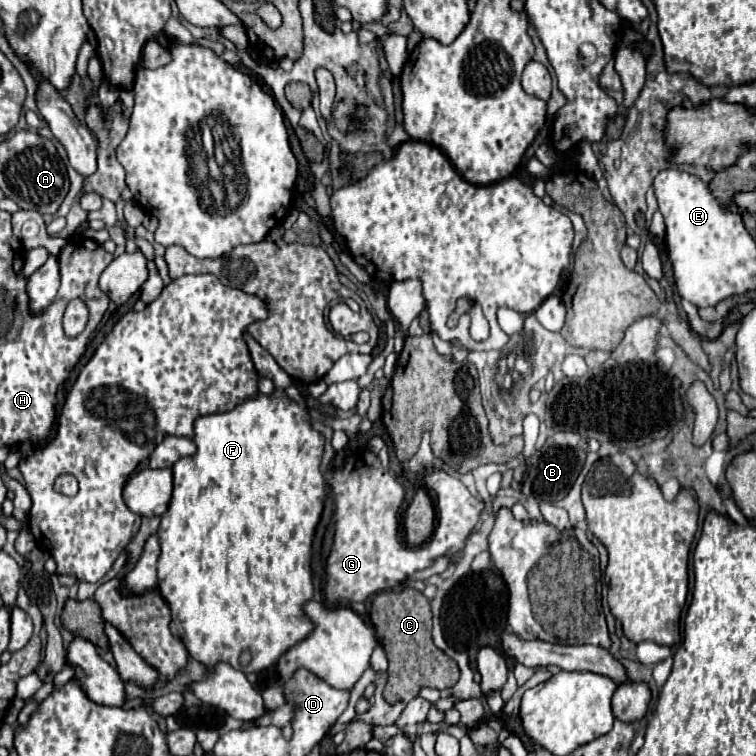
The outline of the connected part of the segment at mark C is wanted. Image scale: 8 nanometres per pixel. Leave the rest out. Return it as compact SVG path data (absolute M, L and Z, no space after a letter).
M403 589L401 593L381 593L373 599L369 617L371 617L371 623L373 623L375 633L379 637L379 643L385 647L387 657L389 657L389 679L387 679L387 685L385 685L385 691L383 691L387 703L395 705L399 701L411 701L413 697L419 695L421 687L433 687L433 677L447 677L449 681L451 681L451 677L459 677L457 663L433 645L433 639L431 639L431 609L429 609L427 597L421 591Z

